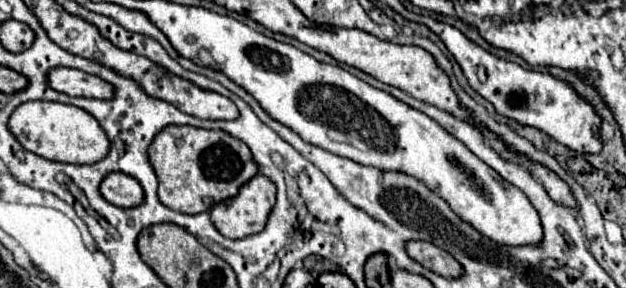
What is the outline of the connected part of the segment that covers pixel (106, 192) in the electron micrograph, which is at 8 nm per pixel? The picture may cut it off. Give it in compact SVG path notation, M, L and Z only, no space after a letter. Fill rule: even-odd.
M108 173L100 183L100 195L116 207L136 207L144 201L140 183L126 173Z

